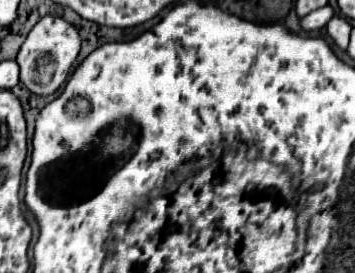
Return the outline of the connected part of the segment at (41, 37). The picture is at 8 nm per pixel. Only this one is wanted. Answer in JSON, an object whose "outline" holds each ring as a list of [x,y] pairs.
{"outline":[[[46,16],[42,18],[28,34],[26,42],[18,52],[18,66],[20,66],[20,82],[36,96],[48,96],[60,90],[60,86],[68,80],[70,70],[80,54],[80,34],[78,30],[64,22],[62,18]]]}

